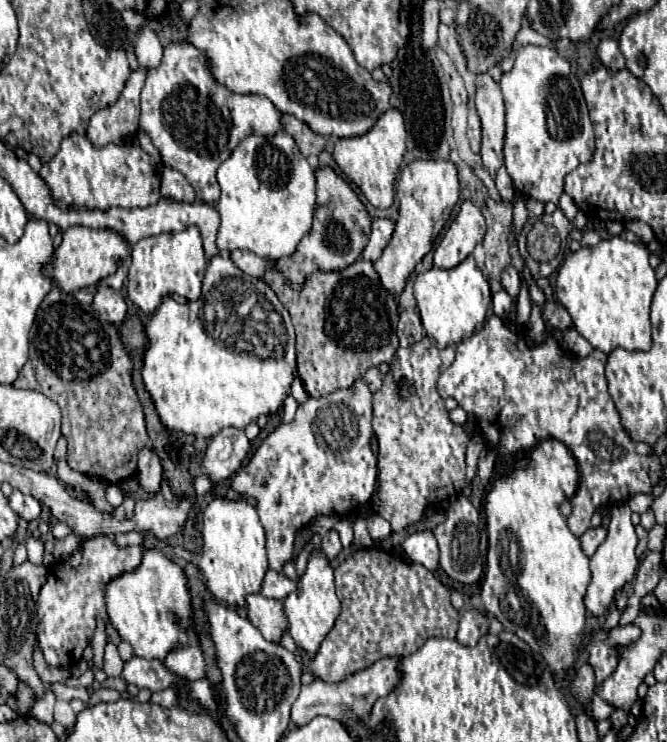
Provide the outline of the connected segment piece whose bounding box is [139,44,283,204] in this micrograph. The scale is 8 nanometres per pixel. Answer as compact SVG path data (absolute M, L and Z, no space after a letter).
M171 44L163 52L163 62L159 68L147 72L145 86L141 90L141 122L139 130L145 130L157 150L163 156L163 162L187 176L187 180L193 184L195 194L201 202L215 204L219 200L219 184L215 178L215 172L221 162L225 162L235 146L247 138L251 132L261 136L275 136L279 130L283 130L281 112L275 110L271 100L261 96L243 96L227 90L225 86L219 86L211 74L207 74L207 62L203 62L203 54L195 50L191 44Z

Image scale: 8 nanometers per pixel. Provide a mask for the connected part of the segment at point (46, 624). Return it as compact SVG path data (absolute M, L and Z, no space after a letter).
M99 536L99 538L81 538L77 548L67 560L55 562L53 566L47 568L47 580L41 586L37 602L37 622L39 622L37 640L45 660L51 666L65 666L65 662L69 660L71 668L71 664L81 660L83 650L93 640L97 616L101 616L105 622L107 642L119 646L121 642L119 632L111 626L105 610L105 588L107 582L111 582L111 578L137 570L141 558L143 558L143 546L119 548L115 540L111 540L109 536Z

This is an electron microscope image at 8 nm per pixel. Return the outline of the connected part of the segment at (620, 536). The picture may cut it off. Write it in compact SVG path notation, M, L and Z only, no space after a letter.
M615 504L611 508L611 522L607 528L607 538L597 548L597 552L591 556L591 576L593 578L591 578L589 590L585 594L587 614L603 616L607 612L609 604L613 602L615 592L635 578L637 566L639 566L635 548L637 548L637 534L635 534L635 526L631 524L631 510L627 504Z

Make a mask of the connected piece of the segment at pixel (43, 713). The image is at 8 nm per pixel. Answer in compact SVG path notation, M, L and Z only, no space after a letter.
M47 689L45 692L45 696L41 700L38 700L33 705L30 715L39 720L40 722L51 725L54 720L54 707L57 700L53 691L51 689Z

